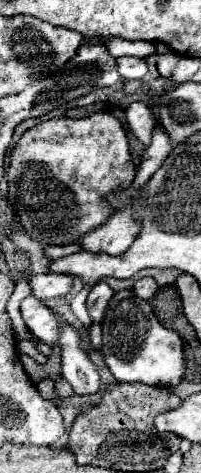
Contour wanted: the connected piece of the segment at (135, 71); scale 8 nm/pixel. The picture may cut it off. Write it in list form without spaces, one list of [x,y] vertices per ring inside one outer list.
[[[131,56],[120,57],[118,59],[118,73],[124,79],[142,79],[148,73],[146,59]]]

